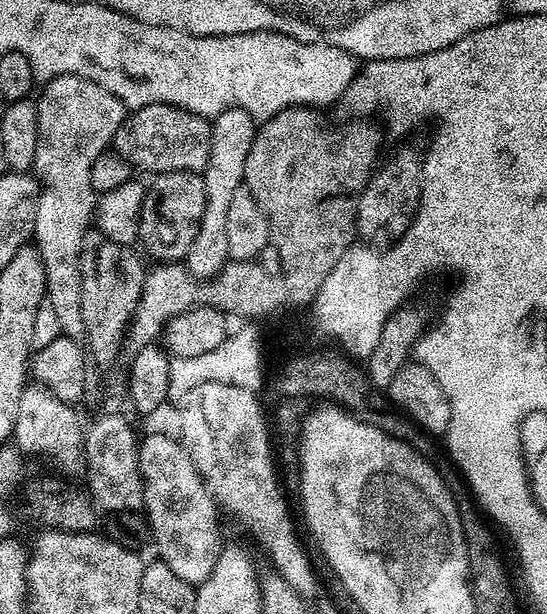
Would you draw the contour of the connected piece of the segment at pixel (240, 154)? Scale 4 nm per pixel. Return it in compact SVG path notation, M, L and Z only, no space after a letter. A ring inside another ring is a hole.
M227 108L227 112L212 119L211 156L203 171L207 188L207 204L203 208L203 220L199 224L199 236L195 244L183 259L184 265L196 278L208 280L213 278L230 261L227 252L227 207L231 205L231 196L245 181L247 152L251 152L253 137L257 135L258 123L243 108Z

